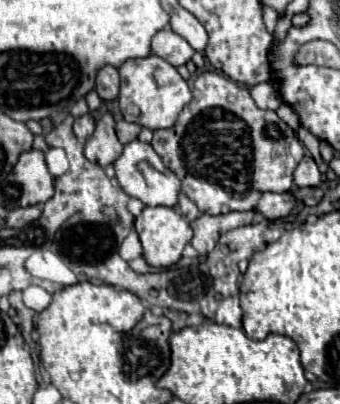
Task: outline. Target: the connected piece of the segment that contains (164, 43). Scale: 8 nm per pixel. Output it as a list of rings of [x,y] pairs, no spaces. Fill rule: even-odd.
[[[164,28],[152,38],[152,54],[168,60],[172,66],[180,66],[192,58],[194,48],[176,32]]]

